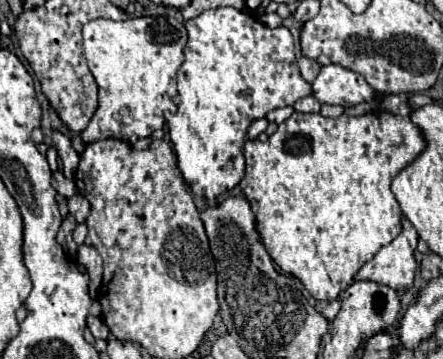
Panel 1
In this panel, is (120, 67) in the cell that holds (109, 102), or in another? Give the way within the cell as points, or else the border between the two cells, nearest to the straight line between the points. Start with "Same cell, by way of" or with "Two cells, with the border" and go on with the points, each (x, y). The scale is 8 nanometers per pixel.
Same cell, by way of (114, 87)

